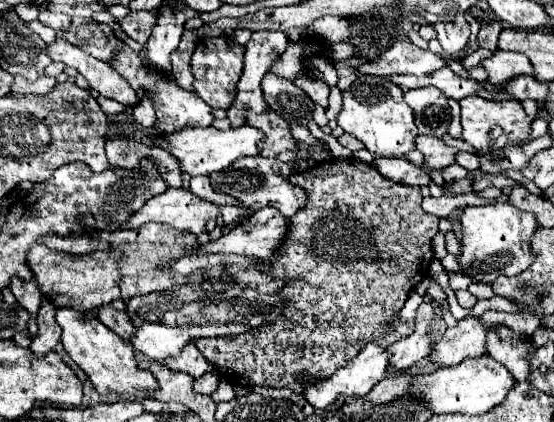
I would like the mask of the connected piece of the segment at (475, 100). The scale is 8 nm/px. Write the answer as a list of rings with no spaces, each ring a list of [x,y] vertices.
[[[465,96],[463,100],[459,100],[459,104],[461,104],[461,126],[463,126],[461,140],[469,142],[477,150],[489,150],[489,146],[493,146],[493,140],[489,138],[489,130],[493,126],[501,126],[509,142],[523,142],[529,138],[531,120],[527,118],[523,106],[515,100],[485,100],[481,96]]]

